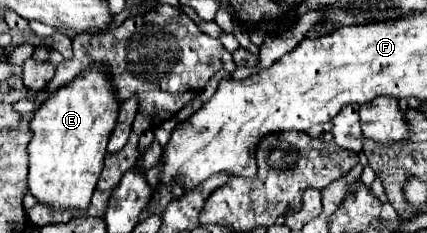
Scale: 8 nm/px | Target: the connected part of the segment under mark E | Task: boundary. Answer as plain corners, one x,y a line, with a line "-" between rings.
91,64
87,72
75,76
71,84
59,88
59,92
51,92
51,100
41,104
31,120
33,138
29,142
29,192
43,204
55,210
69,210
79,208
85,210
91,202
95,184
99,180
99,172
103,170
103,158
107,152
109,136
115,128
115,120
119,118
119,102
115,100
115,92
111,92
111,76
107,76
107,68
99,68
99,64

